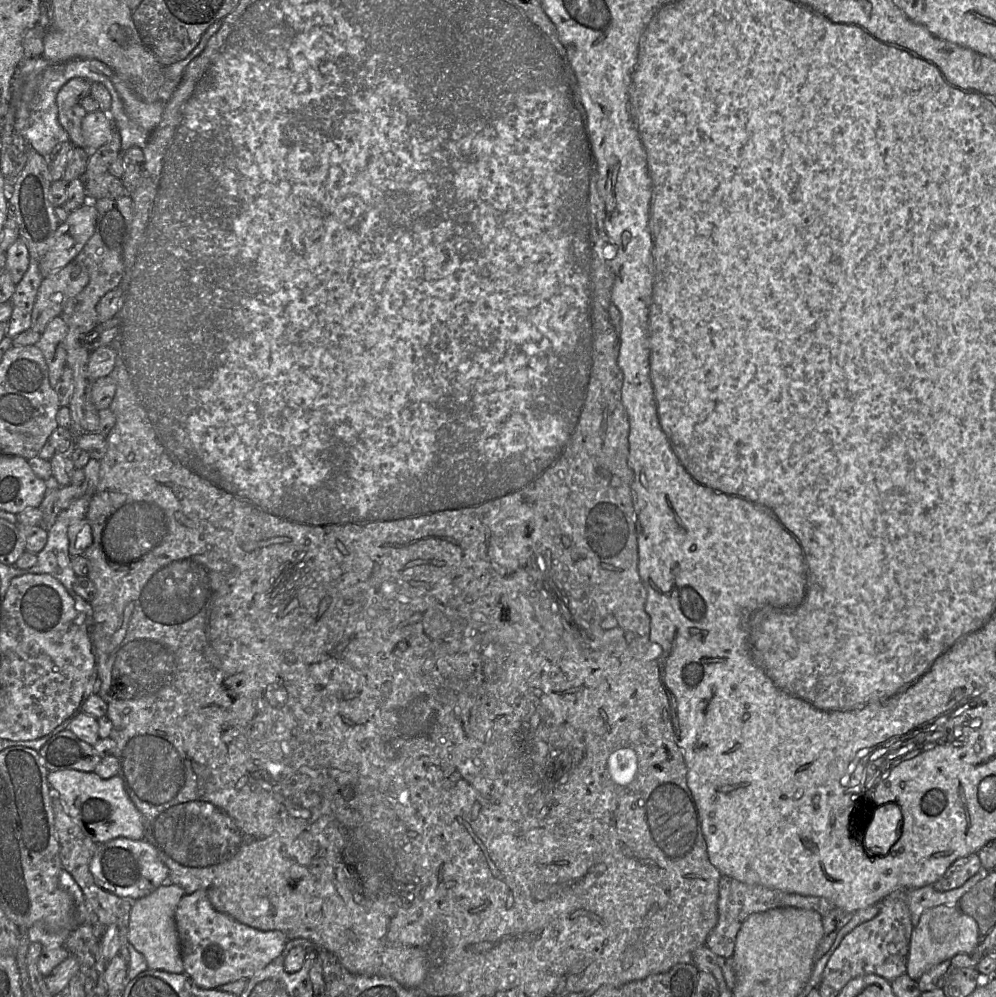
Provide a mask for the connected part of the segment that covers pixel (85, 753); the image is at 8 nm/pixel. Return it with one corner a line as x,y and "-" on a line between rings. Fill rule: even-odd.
69,729
54,734
38,753
49,771
93,772
101,761
94,747
78,738

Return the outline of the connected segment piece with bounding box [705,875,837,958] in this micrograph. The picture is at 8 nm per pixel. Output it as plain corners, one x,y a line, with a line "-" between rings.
722,875
719,883
718,922
707,937
705,943
706,947
708,947
717,956
723,958
732,957
734,954
737,935
743,922
750,915
783,907
813,910
823,917
834,909
837,909
833,903
823,897
785,893
780,890
770,889
761,885
745,884
734,878

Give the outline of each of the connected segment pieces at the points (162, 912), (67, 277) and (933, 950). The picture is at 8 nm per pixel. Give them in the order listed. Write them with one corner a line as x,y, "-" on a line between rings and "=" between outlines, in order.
175,884
160,886
149,895
134,901
128,925
128,943
141,953
148,969
184,973
180,942
175,925
175,910
185,891
=
75,261
43,279
32,310
31,329
40,333
48,323
60,316
66,303
89,283
87,270
=
939,905
929,908
922,913
919,923
913,928
906,974
918,980
925,972
957,954
972,954
980,941
977,922
964,914
958,906

